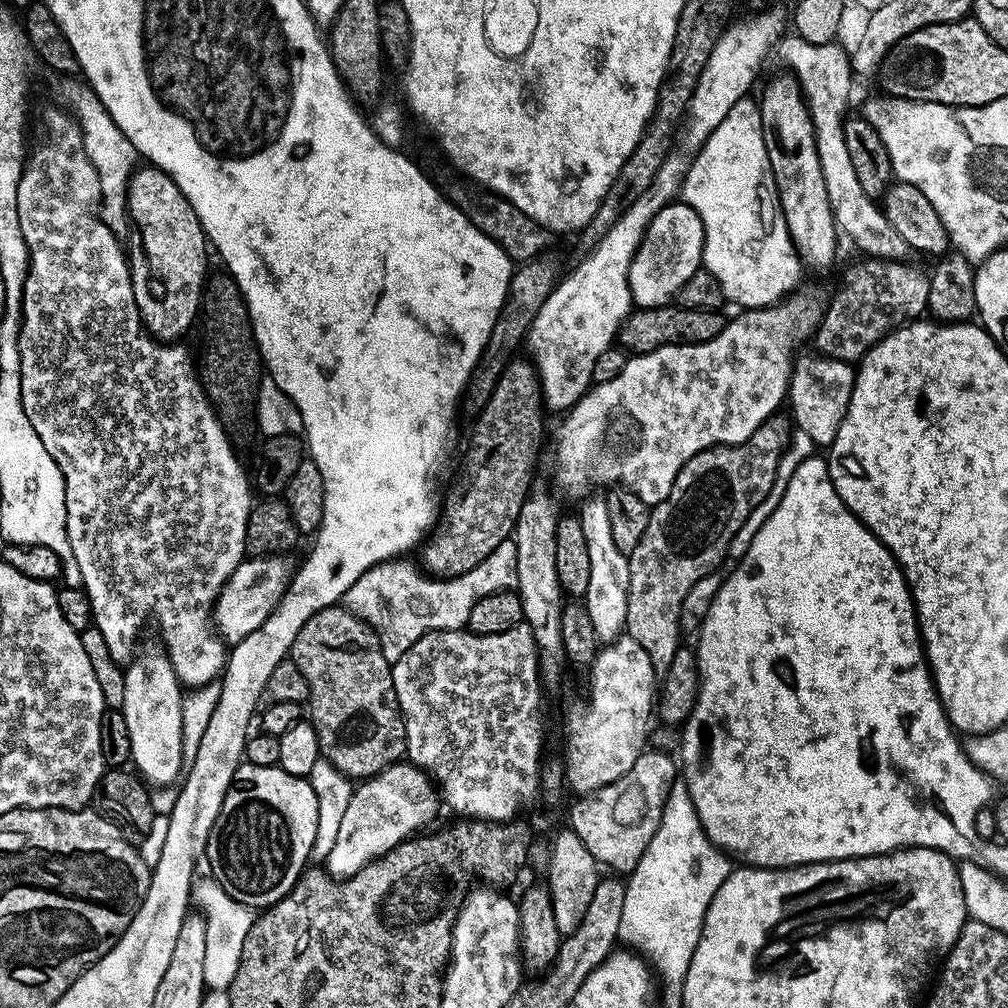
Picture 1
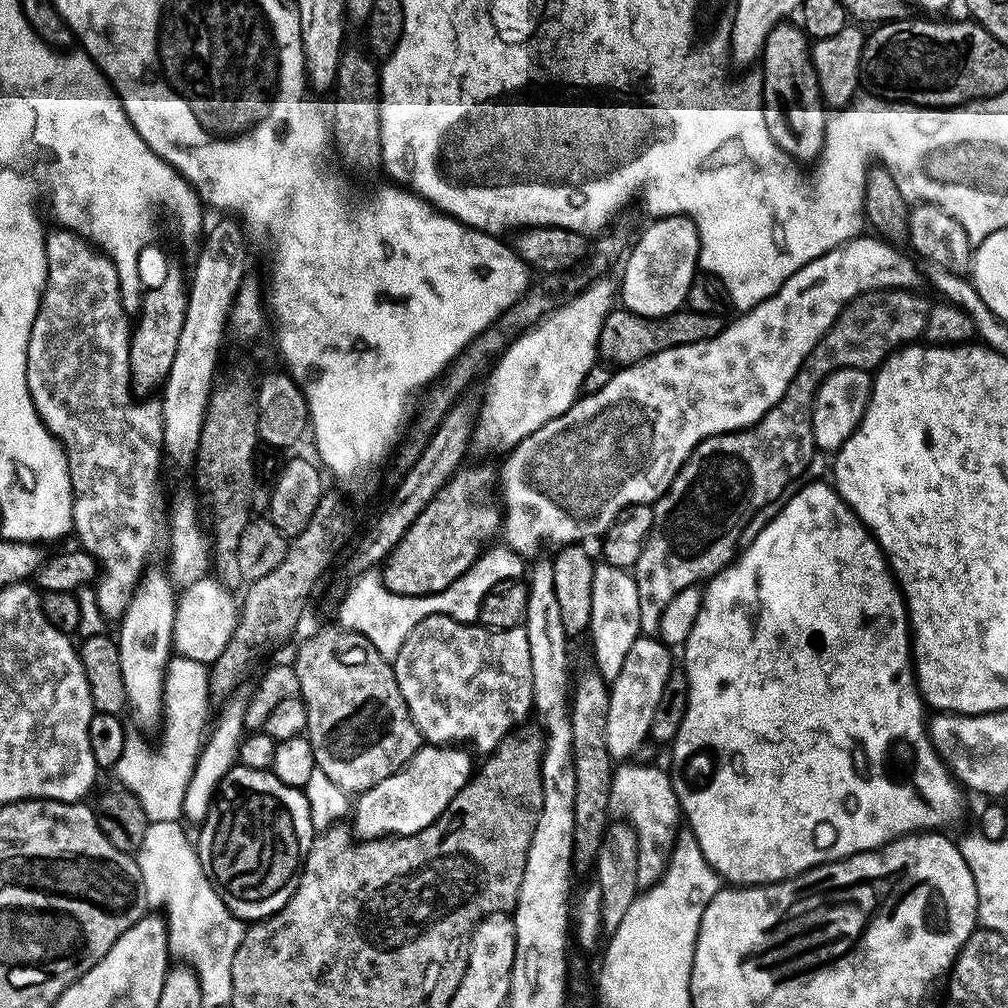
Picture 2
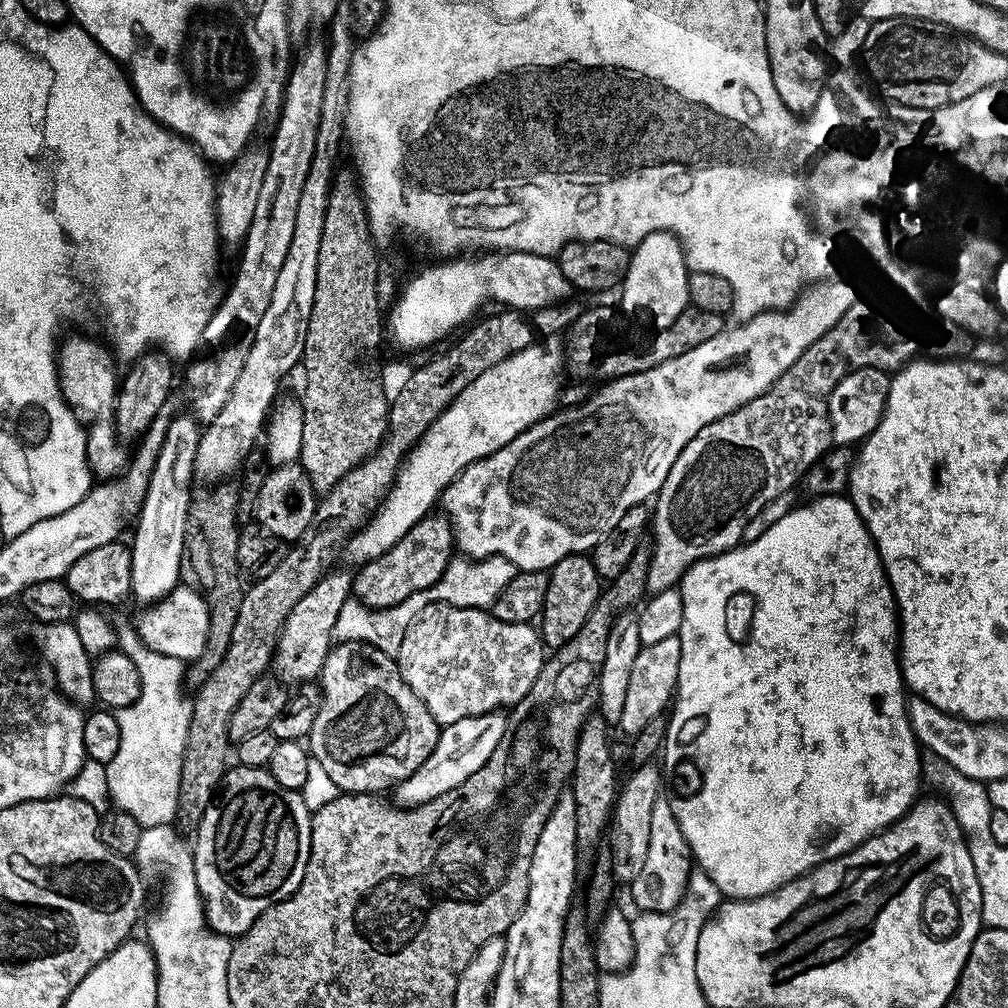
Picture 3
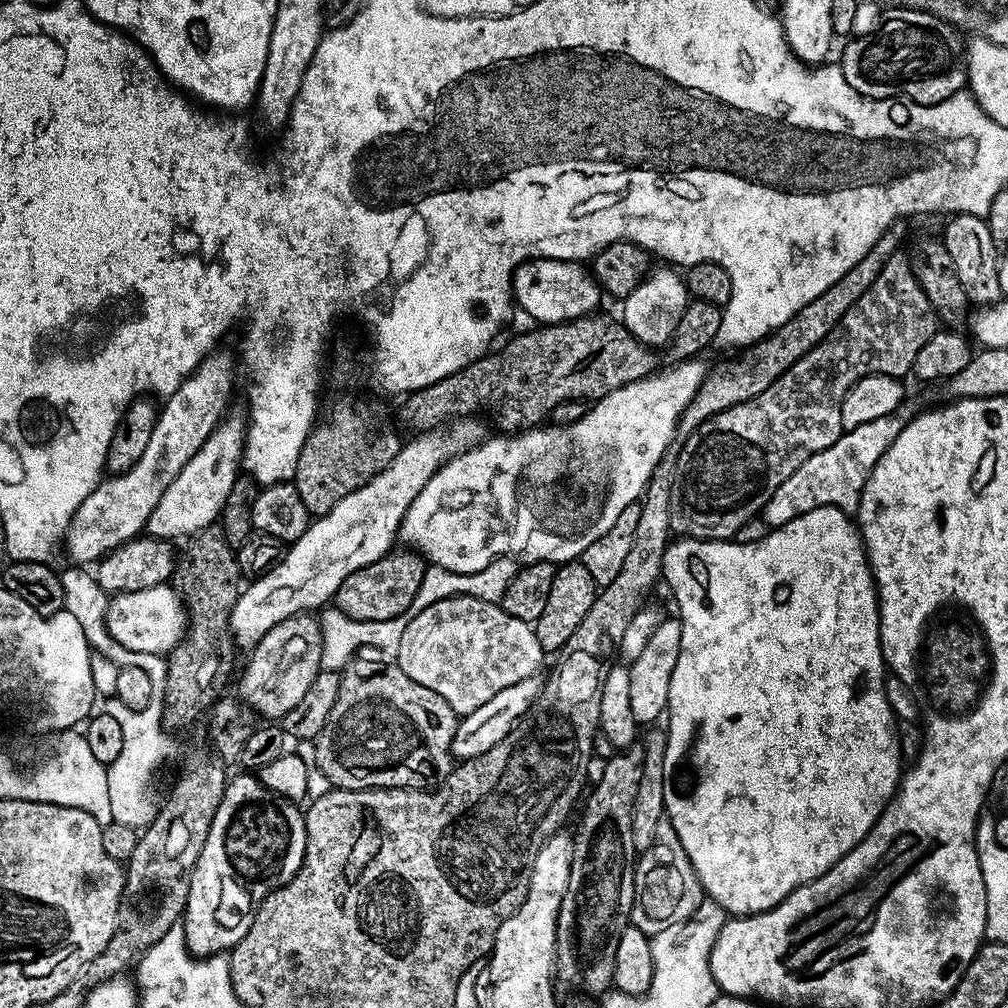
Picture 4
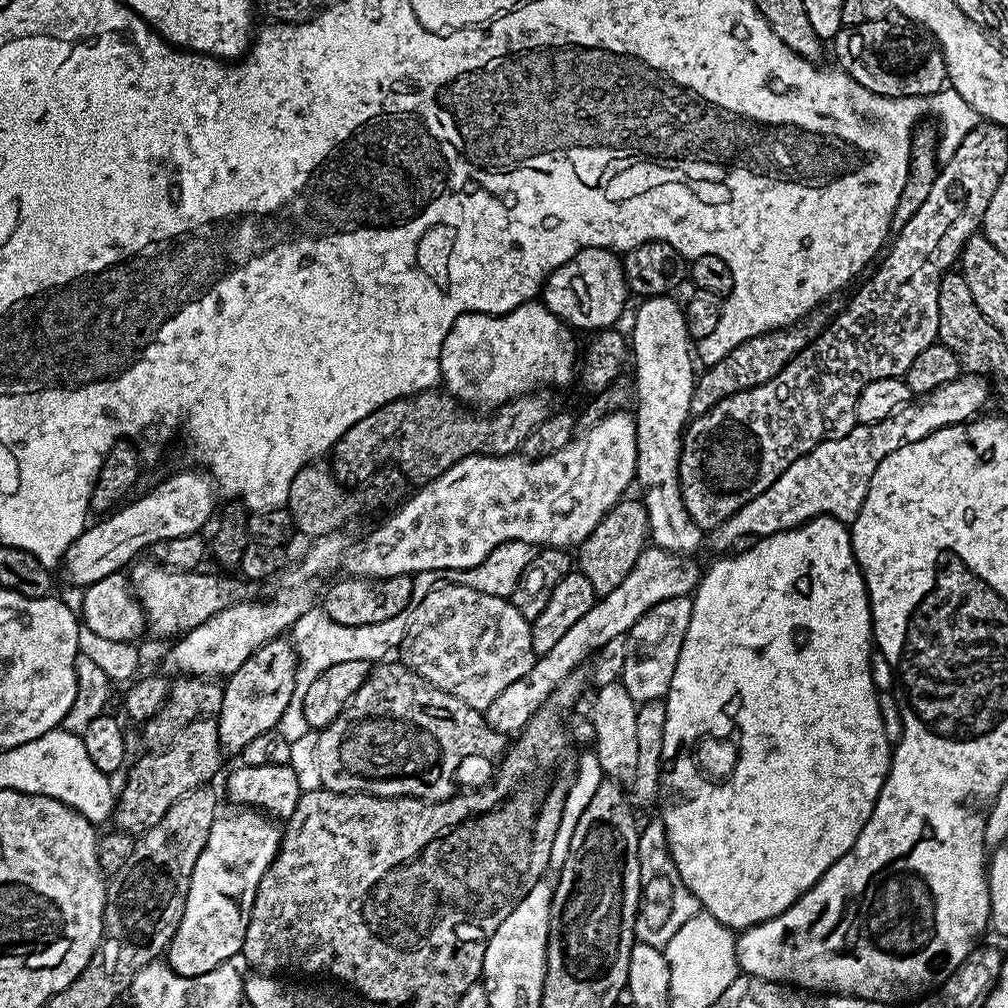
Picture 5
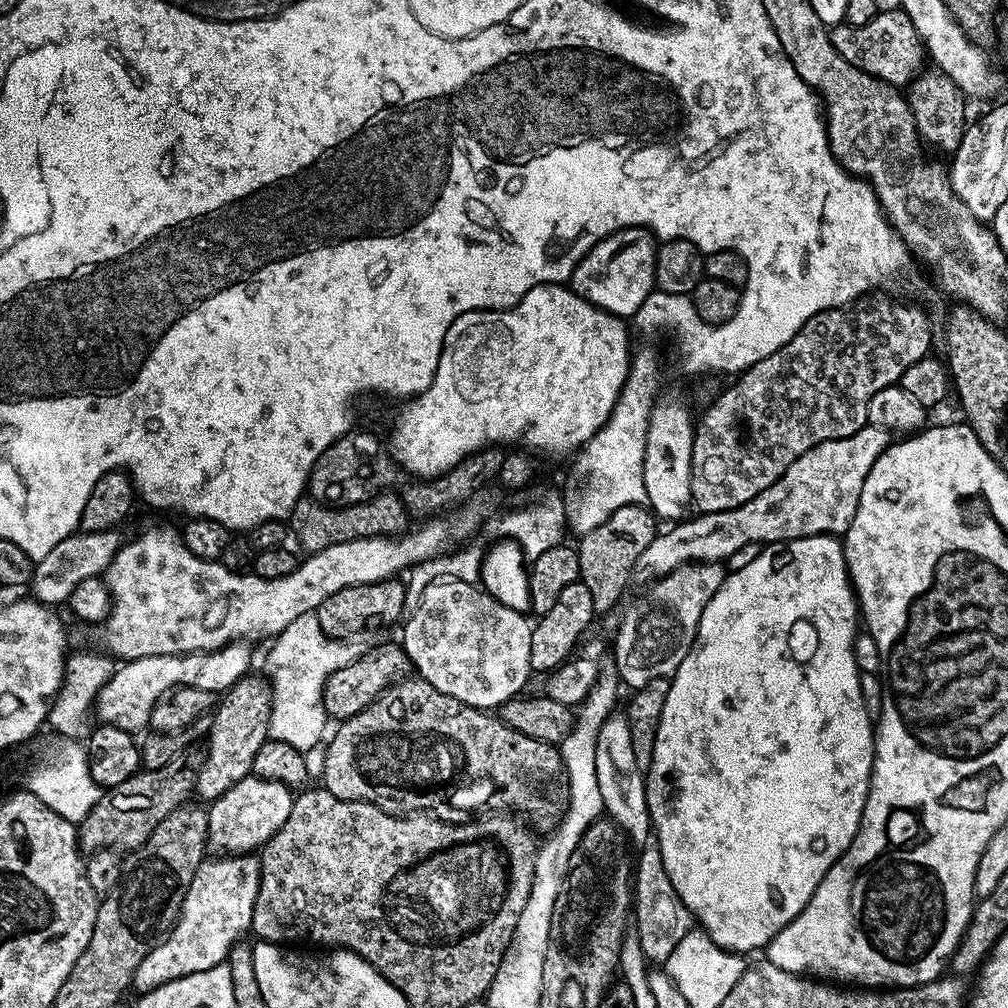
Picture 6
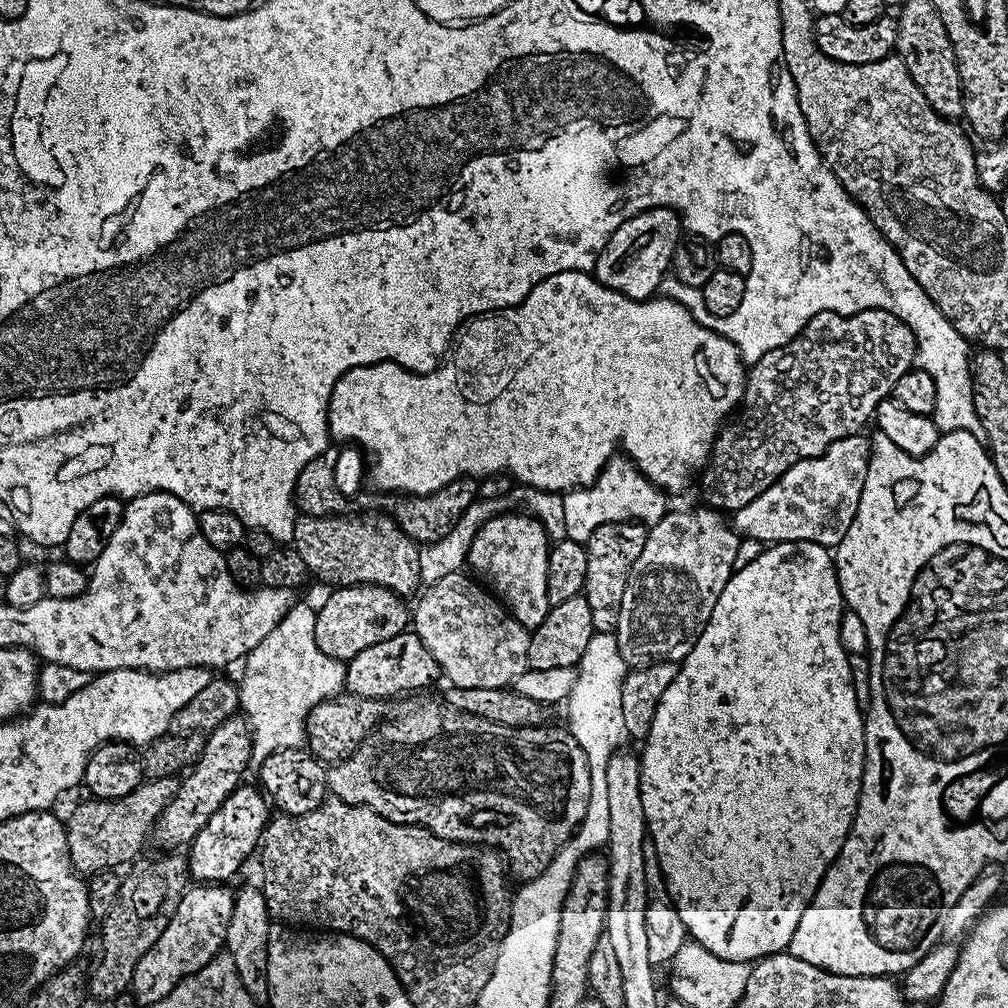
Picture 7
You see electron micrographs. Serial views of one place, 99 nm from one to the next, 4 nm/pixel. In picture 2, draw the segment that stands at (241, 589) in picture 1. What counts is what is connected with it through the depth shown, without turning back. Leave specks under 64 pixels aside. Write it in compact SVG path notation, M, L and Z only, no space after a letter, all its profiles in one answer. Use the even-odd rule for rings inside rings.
M206 575L179 593L172 631L172 646L179 655L211 666L226 649L226 642L230 642L234 634L238 615L237 597L232 597L228 588L231 587L225 581Z

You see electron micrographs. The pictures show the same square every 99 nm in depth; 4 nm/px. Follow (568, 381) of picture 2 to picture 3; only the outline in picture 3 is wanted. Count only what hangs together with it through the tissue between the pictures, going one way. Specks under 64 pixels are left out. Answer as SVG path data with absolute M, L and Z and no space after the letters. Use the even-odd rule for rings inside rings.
M556 338L545 339L498 362L498 366L490 366L486 374L470 382L470 386L458 394L452 405L408 451L396 472L396 482L380 507L362 528L352 533L346 545L350 559L367 562L390 550L402 534L437 507L446 486L450 486L466 466L502 450L502 446L509 444L518 434L557 411L562 381L556 376L566 372L566 352L558 341Z

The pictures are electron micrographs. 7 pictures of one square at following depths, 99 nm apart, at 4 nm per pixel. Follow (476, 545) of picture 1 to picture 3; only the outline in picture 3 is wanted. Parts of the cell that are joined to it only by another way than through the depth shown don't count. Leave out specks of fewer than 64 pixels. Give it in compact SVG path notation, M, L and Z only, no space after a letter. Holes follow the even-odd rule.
M429 514L422 517L406 534L402 534L402 538L398 542L394 542L394 546L390 546L390 550L386 550L378 558L359 565L360 573L357 571L352 578L351 595L371 608L398 606L398 602L406 602L406 598L410 598L410 594L426 590L439 582L452 559L454 559L454 537L451 524L443 515Z

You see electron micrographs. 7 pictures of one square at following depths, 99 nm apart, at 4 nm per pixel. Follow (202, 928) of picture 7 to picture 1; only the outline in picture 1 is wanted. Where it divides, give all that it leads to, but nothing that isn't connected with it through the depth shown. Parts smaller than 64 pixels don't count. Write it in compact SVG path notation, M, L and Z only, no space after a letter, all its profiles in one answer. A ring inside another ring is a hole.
M244 762L232 775L232 785L226 790L226 798L206 842L204 860L212 871L209 872L211 879L217 880L230 898L253 910L265 910L295 886L309 863L317 831L318 798L305 777L286 774L286 770L278 766L254 766Z

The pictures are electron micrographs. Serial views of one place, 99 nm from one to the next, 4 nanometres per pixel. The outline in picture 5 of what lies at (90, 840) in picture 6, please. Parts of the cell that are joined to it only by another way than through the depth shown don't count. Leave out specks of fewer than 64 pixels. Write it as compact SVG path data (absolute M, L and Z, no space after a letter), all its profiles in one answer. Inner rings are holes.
M209 718L190 722L182 734L178 734L178 742L161 752L148 752L141 760L133 759L127 769L128 777L124 780L124 789L119 789L114 800L114 824L121 832L142 834L158 822L190 790L205 787L220 772L220 763L226 759L226 753L220 746L220 735L216 720Z

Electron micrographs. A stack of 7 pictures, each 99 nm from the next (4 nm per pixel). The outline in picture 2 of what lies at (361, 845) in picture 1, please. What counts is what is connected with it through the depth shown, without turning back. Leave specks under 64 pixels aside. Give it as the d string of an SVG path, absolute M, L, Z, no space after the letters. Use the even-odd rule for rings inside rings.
M421 745L403 768L370 790L359 793L352 810L355 835L363 840L384 835L409 836L432 825L473 775L474 764L472 768L471 760L463 758L461 750L451 745Z

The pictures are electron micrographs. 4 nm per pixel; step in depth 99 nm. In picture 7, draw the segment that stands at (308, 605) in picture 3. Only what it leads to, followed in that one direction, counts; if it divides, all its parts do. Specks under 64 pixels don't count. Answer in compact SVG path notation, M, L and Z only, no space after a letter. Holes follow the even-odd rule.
M235 716L222 722L213 732L207 733L204 749L190 771L180 780L174 798L162 810L152 828L151 839L156 840L157 849L176 850L181 846L191 844L192 839L206 826L210 814L226 802L226 798L234 789L241 785L241 780L246 768L251 765L252 736L247 721L240 716Z

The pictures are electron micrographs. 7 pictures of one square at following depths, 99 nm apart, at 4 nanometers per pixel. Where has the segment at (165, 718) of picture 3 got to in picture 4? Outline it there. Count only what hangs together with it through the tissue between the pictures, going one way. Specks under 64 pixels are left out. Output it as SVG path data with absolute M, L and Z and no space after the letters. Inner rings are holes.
M71 565L72 568L60 572L62 582L63 604L66 612L74 615L81 623L87 636L89 647L99 655L106 656L120 668L145 670L152 684L151 700L145 709L130 710L116 697L105 697L98 710L117 719L122 731L122 751L114 762L107 765L109 783L110 814L112 821L120 822L131 828L142 830L152 823L158 811L158 800L152 794L152 780L158 768L173 754L174 742L171 733L165 728L161 718L165 698L167 661L161 655L146 654L134 651L114 642L104 627L105 612L108 609L109 597L101 588L95 575L85 567Z

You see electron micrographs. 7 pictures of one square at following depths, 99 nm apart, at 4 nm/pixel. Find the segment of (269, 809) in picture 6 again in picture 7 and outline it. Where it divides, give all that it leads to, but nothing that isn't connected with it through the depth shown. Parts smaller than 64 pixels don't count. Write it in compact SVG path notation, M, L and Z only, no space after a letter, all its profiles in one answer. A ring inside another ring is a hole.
M239 786L234 789L210 814L206 826L198 830L198 834L192 839L186 848L186 859L188 861L188 874L193 881L205 884L223 885L228 879L243 866L248 860L248 855L257 851L261 843L264 826L270 819L269 801L265 793L259 787L246 788Z

